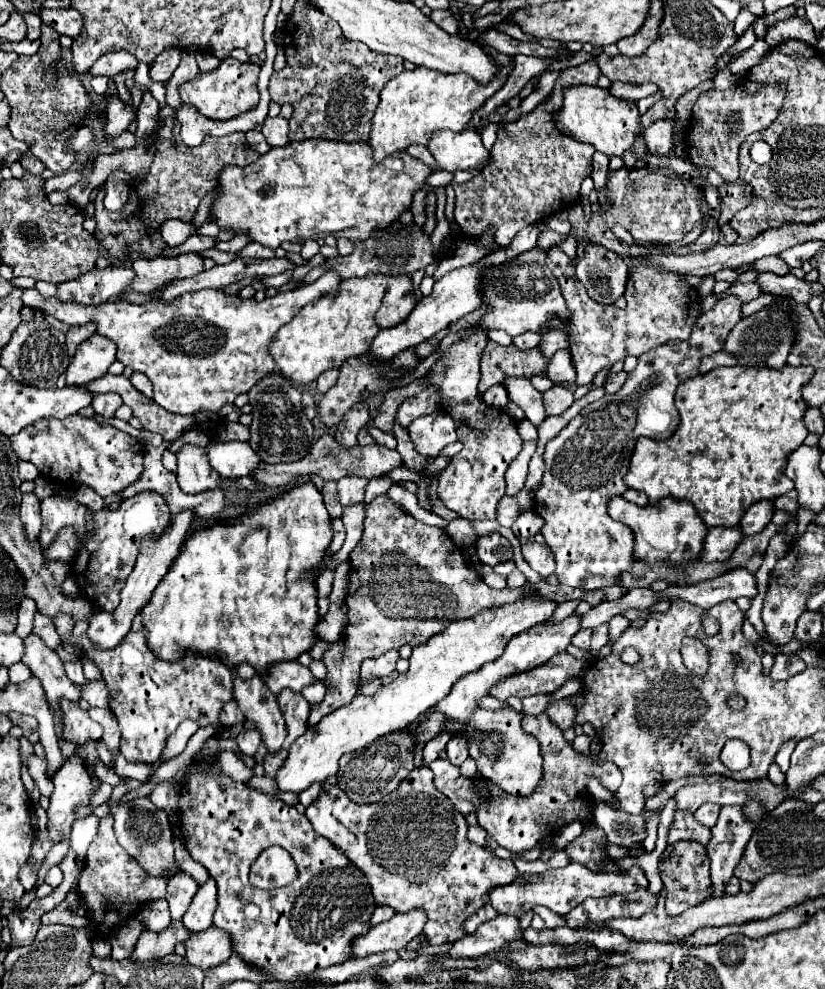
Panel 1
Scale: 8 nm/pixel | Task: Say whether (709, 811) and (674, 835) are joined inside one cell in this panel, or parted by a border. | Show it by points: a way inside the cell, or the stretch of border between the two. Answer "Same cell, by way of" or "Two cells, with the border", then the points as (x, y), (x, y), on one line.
Two cells, with the border (694, 814), (695, 819), (699, 823), (701, 823), (701, 825), (706, 825), (707, 827), (712, 828)

